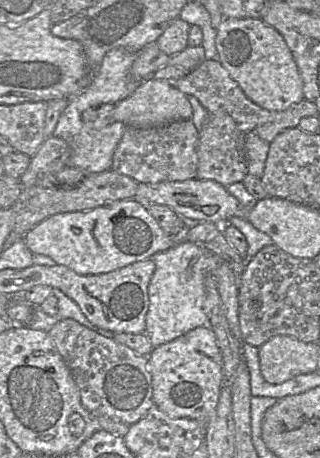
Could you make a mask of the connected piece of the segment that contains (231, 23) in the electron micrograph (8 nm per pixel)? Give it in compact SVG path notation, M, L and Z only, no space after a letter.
M224 18L216 30L219 61L246 96L269 111L283 111L304 99L303 81L282 35L261 19Z

